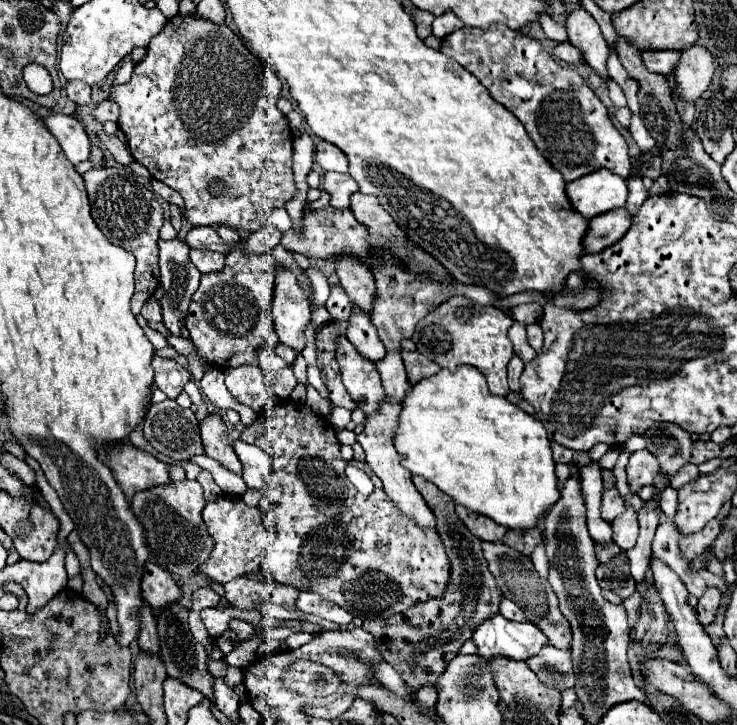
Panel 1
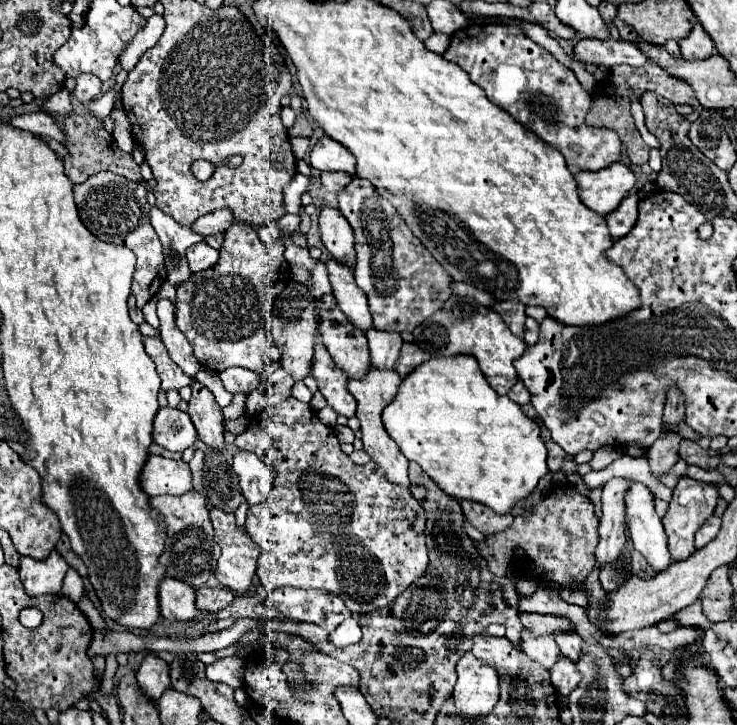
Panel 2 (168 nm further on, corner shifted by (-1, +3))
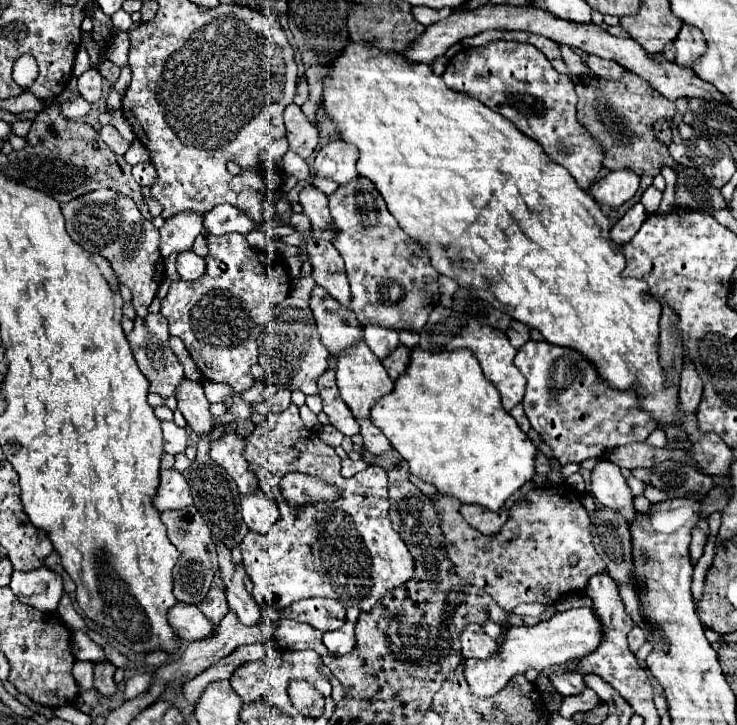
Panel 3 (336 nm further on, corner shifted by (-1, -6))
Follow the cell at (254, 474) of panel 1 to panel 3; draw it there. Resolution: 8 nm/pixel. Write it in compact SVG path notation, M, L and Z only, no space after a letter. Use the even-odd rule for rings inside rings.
M258 490L256 494L242 498L242 518L252 532L268 534L278 522L278 516L278 506L272 500L268 500L266 492Z

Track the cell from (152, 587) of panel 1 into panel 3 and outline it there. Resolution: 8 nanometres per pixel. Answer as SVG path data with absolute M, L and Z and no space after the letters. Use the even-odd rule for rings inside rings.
M178 602L168 610L168 622L182 640L204 640L214 632L214 624L198 610L198 606L186 606Z

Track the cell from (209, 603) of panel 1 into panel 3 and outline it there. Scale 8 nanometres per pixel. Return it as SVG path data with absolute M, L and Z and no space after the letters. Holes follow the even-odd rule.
M210 588L206 600L204 600L198 608L204 612L204 616L206 616L214 626L218 626L220 618L224 618L224 616L228 614L228 602L226 602L224 590L222 590L222 588Z

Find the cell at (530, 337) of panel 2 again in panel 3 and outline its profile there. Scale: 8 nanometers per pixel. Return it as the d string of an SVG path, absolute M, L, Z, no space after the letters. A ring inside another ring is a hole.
M512 320L508 330L506 330L506 336L508 336L508 340L514 348L520 348L528 340L528 332L530 330L526 328L526 324L520 324L518 320Z

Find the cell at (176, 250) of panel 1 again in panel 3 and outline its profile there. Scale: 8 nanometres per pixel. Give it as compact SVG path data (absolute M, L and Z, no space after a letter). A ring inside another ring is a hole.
M186 210L182 214L174 214L160 228L160 254L166 258L170 252L190 250L194 238L204 228L204 214Z

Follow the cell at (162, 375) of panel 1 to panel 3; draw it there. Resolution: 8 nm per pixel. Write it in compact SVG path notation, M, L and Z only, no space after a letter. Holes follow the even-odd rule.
M146 314L144 318L134 318L134 330L130 334L126 334L126 340L132 348L132 354L134 354L134 360L140 368L140 372L148 378L150 382L150 392L154 394L160 394L162 398L168 398L174 394L178 382L182 380L184 376L184 368L182 364L178 362L176 354L172 352L168 340L170 340L170 332L168 332L168 322L162 314Z

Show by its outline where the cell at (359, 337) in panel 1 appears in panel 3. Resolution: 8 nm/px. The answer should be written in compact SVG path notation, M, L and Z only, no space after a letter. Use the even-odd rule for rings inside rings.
M306 236L306 254L312 264L312 278L318 286L326 288L334 300L350 306L350 286L346 278L346 270L342 266L342 256L334 250L332 242Z

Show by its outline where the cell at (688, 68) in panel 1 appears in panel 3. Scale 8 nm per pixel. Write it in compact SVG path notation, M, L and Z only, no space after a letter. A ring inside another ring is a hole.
M682 24L682 30L678 32L674 46L676 46L676 62L680 66L690 66L690 62L700 58L706 50L702 34L690 24Z

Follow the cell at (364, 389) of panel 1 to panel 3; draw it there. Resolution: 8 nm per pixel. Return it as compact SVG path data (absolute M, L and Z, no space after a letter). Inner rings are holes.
M314 286L310 302L308 302L322 344L330 350L330 354L338 354L344 348L350 348L356 338L362 334L362 326L354 318L354 312L346 306L338 304L322 286Z

